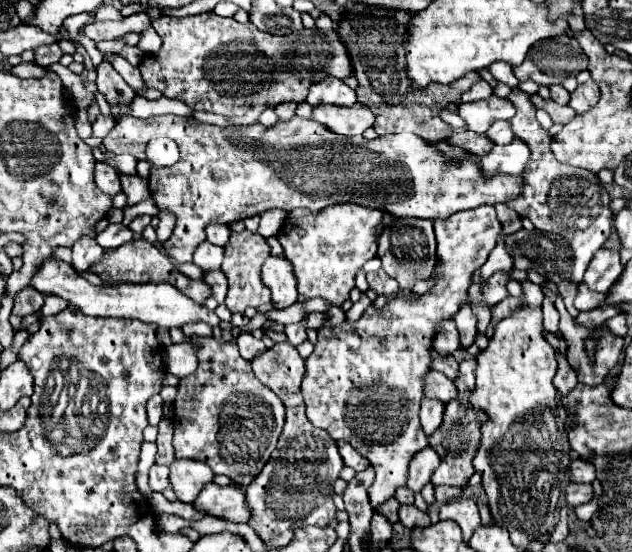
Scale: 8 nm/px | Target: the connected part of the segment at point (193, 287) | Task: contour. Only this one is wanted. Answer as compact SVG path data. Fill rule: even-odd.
M144 238L140 240L132 240L116 250L108 250L104 254L104 260L96 266L92 266L92 272L96 272L104 284L110 284L110 286L118 286L118 284L146 284L146 282L168 282L172 286L176 286L180 292L184 292L188 298L192 298L196 304L204 304L206 298L212 296L212 290L208 284L204 284L202 280L190 280L188 276L180 274L168 260L168 256L154 248L150 242L146 242Z

